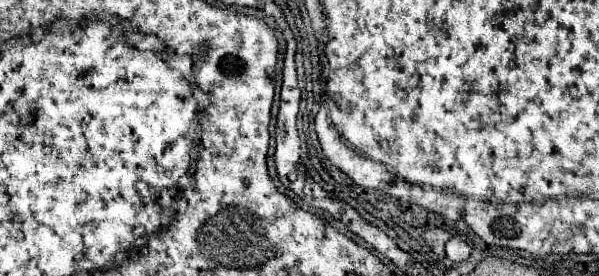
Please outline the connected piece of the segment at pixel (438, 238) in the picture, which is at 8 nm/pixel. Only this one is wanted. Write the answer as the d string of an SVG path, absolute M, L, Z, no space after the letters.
M432 228L432 230L426 230L422 238L424 238L426 246L428 246L434 254L444 256L444 244L446 244L446 240L448 240L450 236L452 236L452 234L446 232L446 230L442 230L442 228Z

